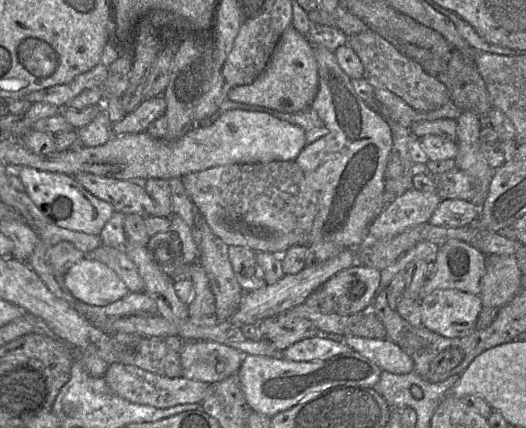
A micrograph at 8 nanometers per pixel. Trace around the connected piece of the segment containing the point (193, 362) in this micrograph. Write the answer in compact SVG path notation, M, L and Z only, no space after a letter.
M184 341L180 350L181 377L211 385L237 373L243 357L237 349L216 341Z

